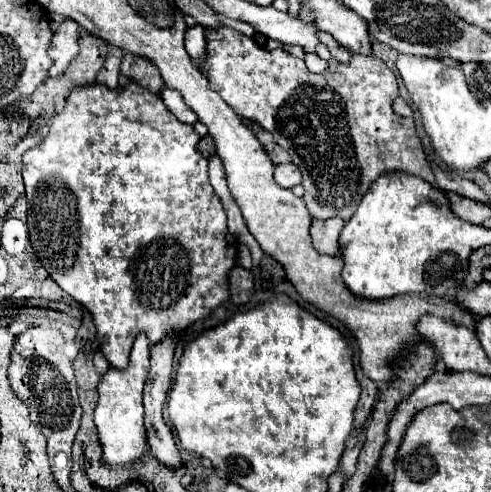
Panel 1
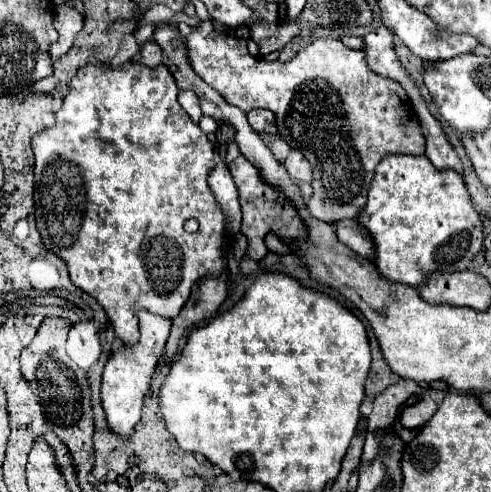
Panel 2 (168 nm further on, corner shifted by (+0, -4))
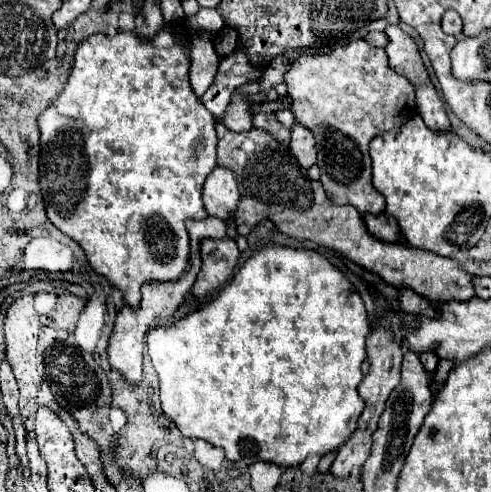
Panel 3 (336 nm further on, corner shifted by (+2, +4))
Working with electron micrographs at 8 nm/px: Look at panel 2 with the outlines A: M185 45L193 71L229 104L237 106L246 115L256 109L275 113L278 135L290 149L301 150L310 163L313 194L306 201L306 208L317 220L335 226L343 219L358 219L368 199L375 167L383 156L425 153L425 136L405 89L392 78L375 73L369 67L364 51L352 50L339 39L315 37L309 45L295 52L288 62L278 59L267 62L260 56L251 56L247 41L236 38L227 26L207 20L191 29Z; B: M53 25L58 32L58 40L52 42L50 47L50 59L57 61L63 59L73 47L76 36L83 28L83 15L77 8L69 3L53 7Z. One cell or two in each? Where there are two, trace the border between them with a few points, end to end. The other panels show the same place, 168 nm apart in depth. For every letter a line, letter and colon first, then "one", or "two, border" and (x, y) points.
A: one
B: one

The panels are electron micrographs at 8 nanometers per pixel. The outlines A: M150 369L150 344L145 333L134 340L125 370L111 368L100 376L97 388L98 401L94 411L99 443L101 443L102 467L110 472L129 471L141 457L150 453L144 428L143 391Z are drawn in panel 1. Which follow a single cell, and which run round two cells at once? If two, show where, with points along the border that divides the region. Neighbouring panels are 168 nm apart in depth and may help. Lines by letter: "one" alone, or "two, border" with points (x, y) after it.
A: one

